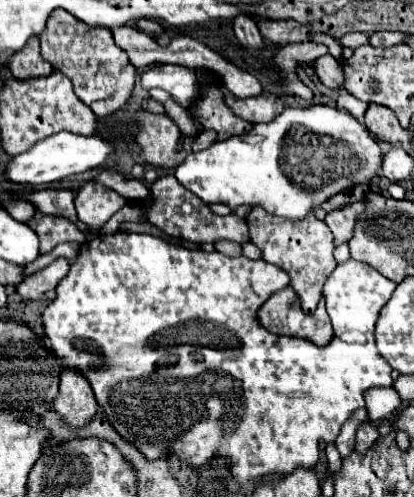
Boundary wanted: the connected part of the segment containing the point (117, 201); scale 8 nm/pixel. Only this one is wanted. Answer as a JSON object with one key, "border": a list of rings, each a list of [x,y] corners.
{"border":[[[88,183],[82,185],[74,199],[78,219],[90,225],[92,233],[98,233],[100,227],[120,209],[126,205],[124,197],[114,193],[112,189],[104,189],[104,185]]]}

